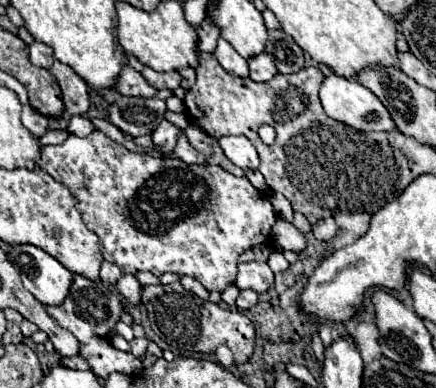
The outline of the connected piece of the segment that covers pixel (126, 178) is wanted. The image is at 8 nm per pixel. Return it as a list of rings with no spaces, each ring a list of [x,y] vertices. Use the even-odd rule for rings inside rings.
[[[93,131],[91,135],[87,137],[75,137],[75,135],[69,135],[65,143],[61,145],[47,145],[41,149],[41,161],[39,161],[39,167],[45,169],[55,181],[61,181],[63,185],[69,187],[69,191],[79,199],[77,203],[77,209],[83,217],[83,223],[93,231],[97,233],[99,237],[99,245],[101,245],[101,253],[107,261],[115,263],[123,273],[139,273],[139,271],[151,271],[153,275],[161,277],[163,273],[177,273],[177,275],[191,275],[195,277],[207,291],[219,291],[223,293],[229,285],[235,283],[235,269],[237,269],[237,261],[239,261],[239,255],[255,245],[263,245],[263,243],[271,243],[271,227],[273,223],[277,221],[277,215],[273,211],[273,205],[269,203],[269,199],[257,191],[247,177],[235,177],[227,171],[223,171],[221,167],[217,165],[187,165],[183,163],[181,159],[177,157],[153,157],[149,153],[135,153],[135,151],[129,151],[127,147],[123,147],[121,143],[115,143],[111,141],[109,137],[105,137],[101,131]]]

